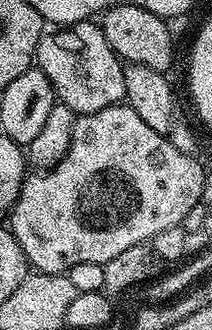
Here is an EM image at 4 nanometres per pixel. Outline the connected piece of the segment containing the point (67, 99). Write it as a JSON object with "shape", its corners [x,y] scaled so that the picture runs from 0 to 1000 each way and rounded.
{"shape":[[[448,67],[278,79],[208,94],[165,155],[160,191],[231,236],[274,312],[325,321],[373,352],[585,312],[585,185],[514,139],[481,82]]]}

